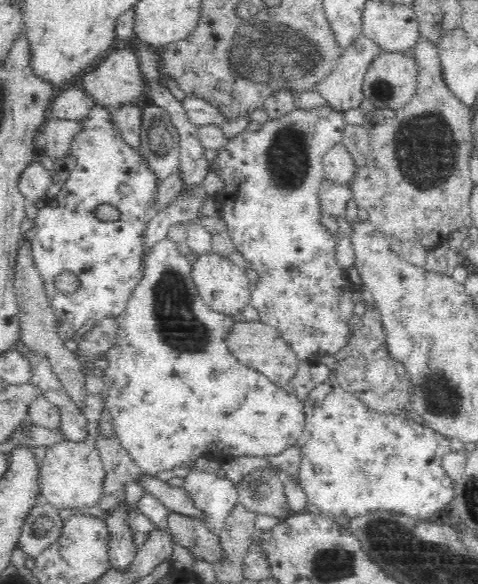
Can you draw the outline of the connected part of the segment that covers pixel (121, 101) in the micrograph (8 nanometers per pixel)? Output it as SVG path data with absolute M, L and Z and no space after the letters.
M126 45L114 47L108 58L98 64L96 69L83 74L82 88L92 96L97 105L111 110L140 100L146 92L146 82L138 55Z

